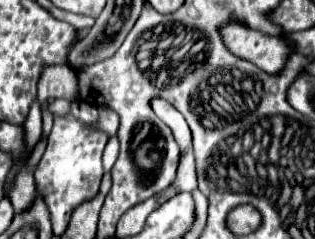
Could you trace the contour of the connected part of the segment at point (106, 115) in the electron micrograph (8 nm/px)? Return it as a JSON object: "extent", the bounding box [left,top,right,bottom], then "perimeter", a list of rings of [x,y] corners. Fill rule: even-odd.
{"extent":[98,108,120,136],"perimeter":[[[98,108],[100,112],[100,120],[98,120],[98,128],[106,130],[110,136],[114,136],[118,132],[118,124],[120,124],[120,118],[116,112],[112,112],[112,108]]]}

